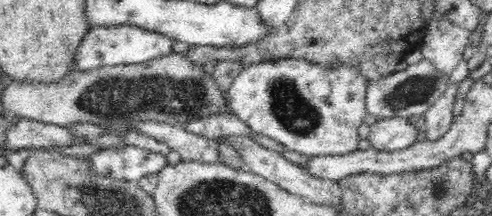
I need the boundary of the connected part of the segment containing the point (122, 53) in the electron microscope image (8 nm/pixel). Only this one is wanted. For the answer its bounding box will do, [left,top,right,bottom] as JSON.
[78,24,177,70]

